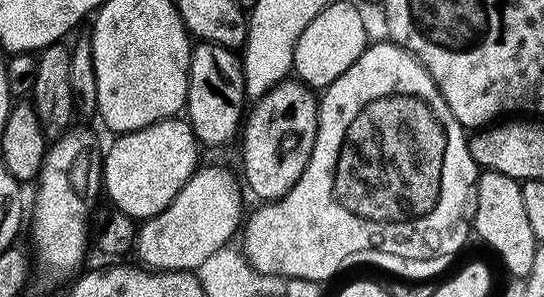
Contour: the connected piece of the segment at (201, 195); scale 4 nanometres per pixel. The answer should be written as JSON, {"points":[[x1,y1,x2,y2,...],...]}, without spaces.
{"points":[[205,166,194,170,192,176,187,180,187,184,183,184,183,188,175,196,175,200,171,200,171,204,167,208,163,208,163,212,159,212,155,217,142,221,139,229,136,231,135,237,135,254,137,252,136,261,140,263,142,267,151,270,188,270,190,272,196,272,203,264,203,260,206,260,207,256,212,256,219,248,224,245,232,243,235,235,242,229,243,226,243,213,241,214,241,190,243,194,243,186,237,178,229,170,224,170,221,166]]}

